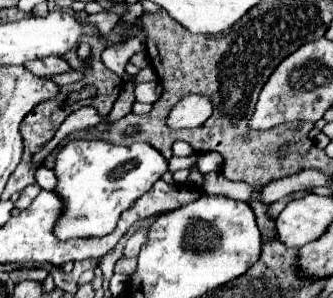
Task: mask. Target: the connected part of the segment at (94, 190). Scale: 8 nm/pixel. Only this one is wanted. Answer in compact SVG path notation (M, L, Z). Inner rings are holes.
M71 140L59 152L55 164L59 180L55 192L65 200L65 214L55 230L57 238L69 240L113 232L119 214L145 194L167 170L169 166L163 154L145 142L117 146L103 140Z

